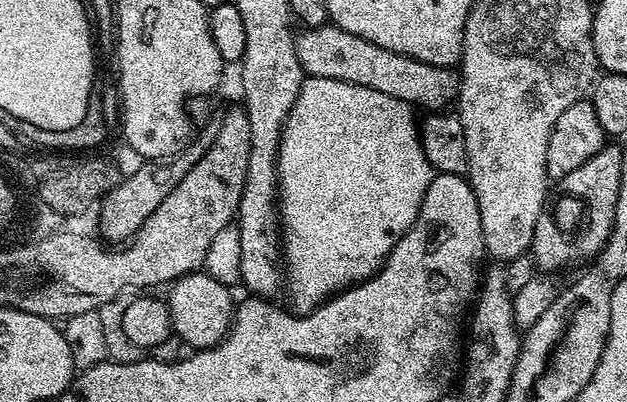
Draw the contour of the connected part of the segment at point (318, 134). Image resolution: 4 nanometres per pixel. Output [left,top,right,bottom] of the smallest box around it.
[277,76,435,315]

